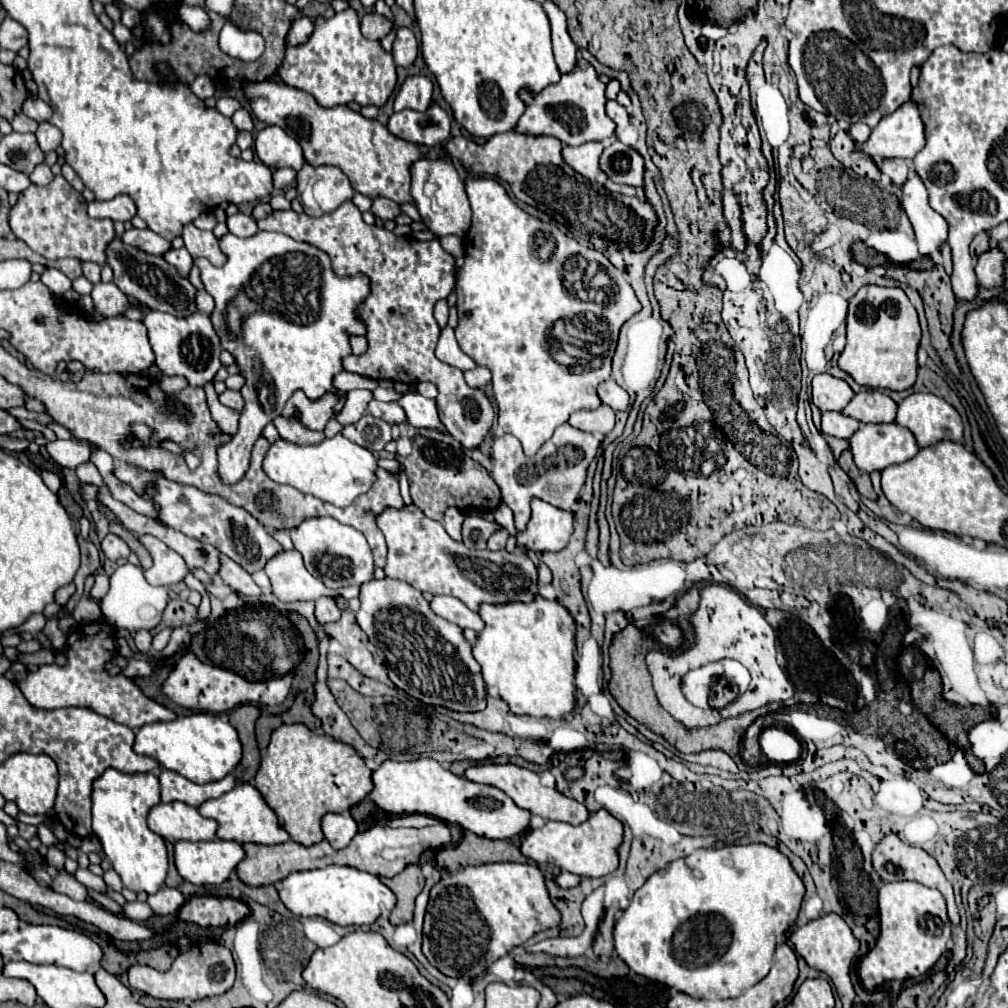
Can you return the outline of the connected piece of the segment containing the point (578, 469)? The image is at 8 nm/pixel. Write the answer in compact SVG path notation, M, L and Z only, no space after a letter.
M562 424L556 428L554 436L532 456L524 456L520 440L512 434L504 434L500 438L494 438L492 442L492 478L500 488L502 502L514 512L514 524L516 530L522 532L528 524L530 514L530 502L534 498L540 498L560 510L570 510L580 496L580 490L586 482L586 470L590 462L594 460L596 452L600 448L600 442L578 428L572 428L570 424Z

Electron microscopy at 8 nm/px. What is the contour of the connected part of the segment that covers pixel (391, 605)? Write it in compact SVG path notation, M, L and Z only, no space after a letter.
M390 578L370 580L360 586L360 602L362 606L356 612L356 622L368 634L370 642L382 650L384 666L396 688L404 690L406 694L424 704L442 706L454 712L480 712L486 708L486 686L482 680L480 666L472 656L472 646L464 638L464 630L436 616L430 604L416 588L408 586L406 582L396 582Z

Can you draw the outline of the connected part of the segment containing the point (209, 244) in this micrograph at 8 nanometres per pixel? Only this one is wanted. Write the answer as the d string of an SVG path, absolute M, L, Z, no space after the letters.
M186 224L184 232L182 232L182 238L184 238L184 246L192 254L192 258L204 256L214 266L222 266L226 262L224 254L218 248L218 238L210 230L201 230L196 228L194 224Z

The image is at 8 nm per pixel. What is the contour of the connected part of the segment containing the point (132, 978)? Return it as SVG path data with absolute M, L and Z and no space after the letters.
M212 944L212 954L204 954L202 948L192 946L188 952L180 954L172 962L170 970L164 974L150 968L150 966L140 966L140 964L130 966L128 968L128 984L132 990L144 992L144 994L160 998L160 1000L194 1002L200 998L220 996L232 988L232 984L234 984L234 960L232 960L232 954L226 946Z

